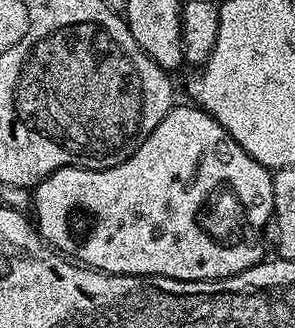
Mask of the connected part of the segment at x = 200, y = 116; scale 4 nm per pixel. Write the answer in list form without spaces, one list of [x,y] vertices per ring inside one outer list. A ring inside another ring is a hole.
[[[173,104],[162,123],[150,131],[142,147],[138,147],[130,159],[109,169],[59,169],[35,186],[30,197],[30,209],[36,212],[34,224],[40,238],[57,253],[67,254],[68,225],[72,229],[88,225],[88,230],[72,241],[76,248],[75,256],[89,269],[118,275],[218,281],[222,277],[232,277],[235,273],[246,271],[251,265],[260,264],[262,258],[257,255],[256,249],[216,249],[208,237],[200,237],[200,229],[196,229],[196,221],[192,221],[192,217],[196,217],[200,197],[204,197],[204,193],[208,193],[216,181],[232,181],[232,185],[236,185],[236,193],[244,197],[244,205],[252,209],[252,225],[267,226],[274,217],[272,173],[262,163],[246,155],[238,142],[205,109],[187,104]]]

